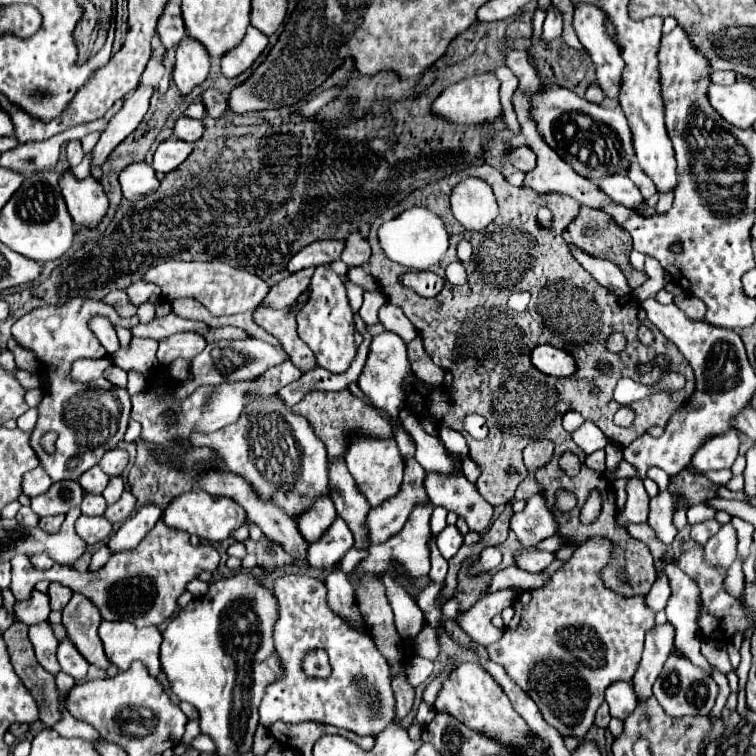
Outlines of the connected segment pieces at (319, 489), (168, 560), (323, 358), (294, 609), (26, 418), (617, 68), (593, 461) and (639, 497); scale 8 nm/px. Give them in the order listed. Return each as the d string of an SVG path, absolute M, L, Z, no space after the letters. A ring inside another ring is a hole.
M267 397L265 401L249 401L249 409L241 413L241 419L233 425L227 425L225 429L219 429L217 433L193 433L191 445L195 447L209 447L217 451L225 467L243 479L247 479L257 493L265 499L269 497L273 503L283 507L289 517L299 515L305 507L309 507L317 497L329 495L329 479L327 479L327 451L323 441L315 435L313 427L305 417L297 417L291 413L291 409L277 397Z
M161 519L141 539L137 549L125 549L113 553L111 559L97 571L79 573L75 567L53 565L49 571L37 571L29 557L17 555L11 559L13 581L11 591L15 599L25 599L41 579L49 583L67 585L71 591L81 593L93 601L105 621L129 621L135 627L161 625L177 609L177 597L185 591L185 585L195 579L199 571L215 571L219 565L219 553L211 543L191 545L189 535L177 529L169 529Z
M325 265L317 267L315 269L315 293L309 297L309 301L301 309L301 319L299 319L301 341L309 345L309 349L315 353L315 359L321 367L335 371L335 373L343 373L349 369L357 353L357 347L353 343L353 333L355 333L353 311L351 311L345 287L341 283L341 277Z
M283 575L275 581L275 597L281 617L275 625L275 649L285 665L283 679L271 683L261 701L261 725L275 721L301 723L317 721L335 725L357 735L379 735L395 719L395 697L391 689L391 667L375 645L369 631L353 627L327 605L323 581L307 575ZM313 649L327 649L331 675L327 679L309 677L301 663Z
M29 409L27 413L23 413L23 415L17 419L17 425L19 425L19 429L23 429L23 431L31 431L31 429L35 427L35 423L37 423L37 411L35 411L35 409Z
M579 5L575 9L573 29L597 67L597 85L609 99L619 97L619 79L625 63L619 47L607 35L605 13L593 5Z
M595 451L587 457L587 465L595 471L605 471L605 451Z
M631 479L627 483L627 491L631 501L627 501L625 511L615 515L617 527L627 527L629 523L645 523L647 521L647 513L649 513L649 497L645 493L643 481L641 479Z

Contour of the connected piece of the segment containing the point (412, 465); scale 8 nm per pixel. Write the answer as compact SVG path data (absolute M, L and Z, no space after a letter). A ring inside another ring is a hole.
M407 459L401 491L393 499L389 499L383 505L369 511L365 527L369 529L371 545L385 543L389 537L393 537L397 531L401 531L401 527L409 519L411 509L417 503L427 501L423 477L425 477L425 469L421 469L421 465L417 465L417 459Z

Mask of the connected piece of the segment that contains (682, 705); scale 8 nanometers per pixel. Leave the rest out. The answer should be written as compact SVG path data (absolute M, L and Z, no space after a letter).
M671 655L665 665L661 675L657 677L655 685L653 685L653 695L657 697L657 701L661 703L661 707L665 709L665 713L673 715L673 717L683 717L683 715L709 715L715 699L719 693L719 685L713 681L713 677L705 675L705 671L697 665L693 665L685 655L677 657Z

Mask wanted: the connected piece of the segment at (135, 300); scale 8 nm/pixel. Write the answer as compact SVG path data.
M137 281L127 287L127 295L133 305L141 305L145 301L157 301L161 299L161 289L149 281Z

